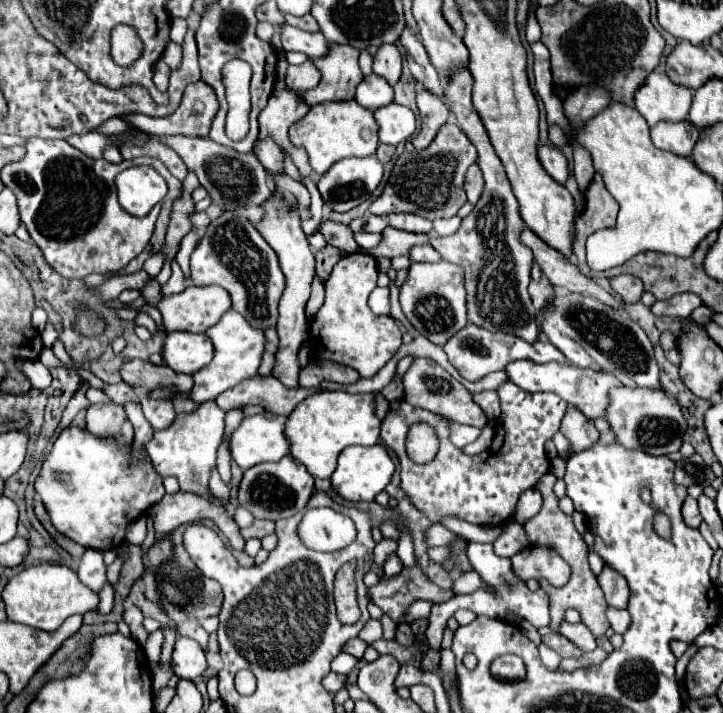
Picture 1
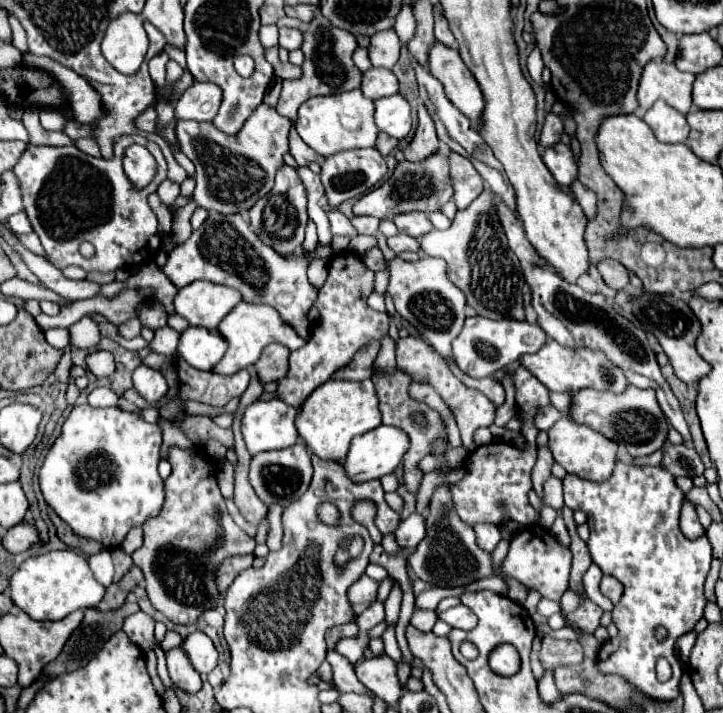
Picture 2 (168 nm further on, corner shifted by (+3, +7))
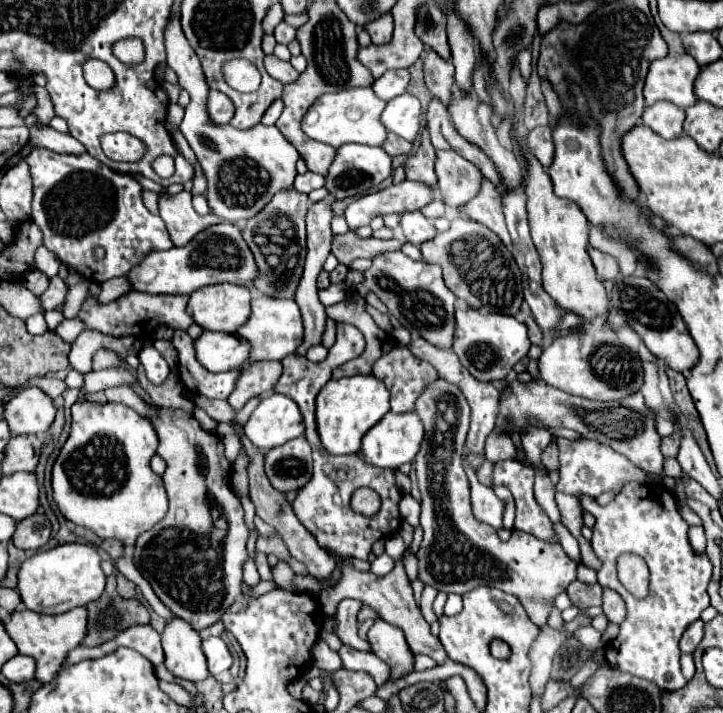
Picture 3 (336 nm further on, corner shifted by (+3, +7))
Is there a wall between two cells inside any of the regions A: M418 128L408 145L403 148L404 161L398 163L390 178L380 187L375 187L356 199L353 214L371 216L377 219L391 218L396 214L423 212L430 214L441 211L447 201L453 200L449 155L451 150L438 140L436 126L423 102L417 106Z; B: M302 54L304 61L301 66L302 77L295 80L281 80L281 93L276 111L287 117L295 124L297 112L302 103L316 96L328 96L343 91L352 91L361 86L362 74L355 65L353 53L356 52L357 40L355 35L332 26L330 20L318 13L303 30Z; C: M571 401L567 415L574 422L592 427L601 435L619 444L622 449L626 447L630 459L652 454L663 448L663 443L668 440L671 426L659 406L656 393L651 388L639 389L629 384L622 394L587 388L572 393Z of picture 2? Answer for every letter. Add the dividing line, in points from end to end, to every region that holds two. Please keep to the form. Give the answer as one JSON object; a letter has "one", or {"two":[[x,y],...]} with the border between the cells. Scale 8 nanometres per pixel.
{"A":{"two":[[442,146],[421,161],[406,159]]},"B":"one","C":"one"}

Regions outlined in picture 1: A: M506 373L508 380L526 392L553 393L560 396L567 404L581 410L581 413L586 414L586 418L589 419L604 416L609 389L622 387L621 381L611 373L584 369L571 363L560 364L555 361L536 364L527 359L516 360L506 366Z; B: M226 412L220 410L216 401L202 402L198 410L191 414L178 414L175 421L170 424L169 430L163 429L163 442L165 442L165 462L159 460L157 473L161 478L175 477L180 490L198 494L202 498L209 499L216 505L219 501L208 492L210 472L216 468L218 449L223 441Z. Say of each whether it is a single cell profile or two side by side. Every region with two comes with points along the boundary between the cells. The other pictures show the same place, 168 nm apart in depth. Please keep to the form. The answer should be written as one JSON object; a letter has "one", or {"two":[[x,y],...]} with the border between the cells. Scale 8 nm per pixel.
{"A":"one","B":"one"}

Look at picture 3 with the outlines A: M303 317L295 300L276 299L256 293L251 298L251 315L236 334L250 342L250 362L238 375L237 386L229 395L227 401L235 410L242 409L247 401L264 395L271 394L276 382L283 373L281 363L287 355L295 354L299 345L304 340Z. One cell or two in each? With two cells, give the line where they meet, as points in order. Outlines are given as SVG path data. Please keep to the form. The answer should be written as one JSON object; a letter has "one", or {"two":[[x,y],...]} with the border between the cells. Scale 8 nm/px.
{"A":{"two":[[250,362],[262,359],[274,359],[280,362]]}}

